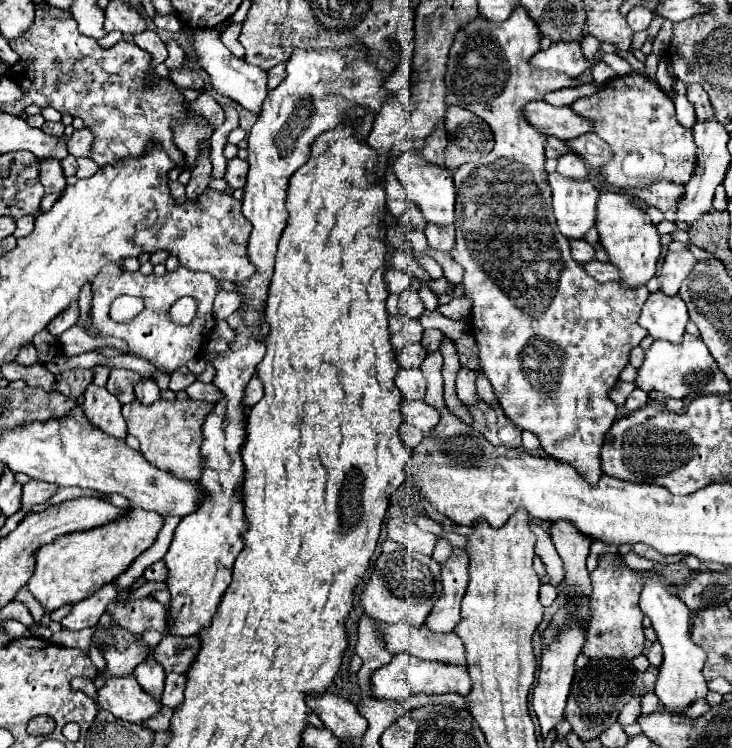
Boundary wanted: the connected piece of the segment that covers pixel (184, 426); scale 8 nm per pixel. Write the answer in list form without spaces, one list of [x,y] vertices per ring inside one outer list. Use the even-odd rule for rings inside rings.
[[[138,400],[124,404],[122,414],[128,422],[128,432],[138,436],[140,440],[140,452],[150,458],[150,462],[158,468],[166,468],[174,472],[176,476],[198,480],[204,472],[202,468],[202,424],[206,416],[212,412],[214,404],[198,402],[198,400],[158,400],[150,406],[138,404]]]

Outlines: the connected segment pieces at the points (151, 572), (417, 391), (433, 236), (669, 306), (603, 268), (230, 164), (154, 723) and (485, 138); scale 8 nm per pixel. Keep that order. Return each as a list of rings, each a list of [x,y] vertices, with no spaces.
[[[159,560],[149,566],[143,573],[147,581],[162,582],[167,578],[168,569],[163,560]]]
[[[400,368],[396,374],[396,386],[402,392],[402,398],[408,401],[422,400],[426,394],[426,380],[422,370],[410,370],[410,368]]]
[[[428,224],[426,226],[426,238],[428,238],[428,246],[432,250],[442,250],[446,254],[450,254],[456,246],[454,242],[454,226],[450,228],[438,228],[436,224]]]
[[[662,292],[650,294],[646,300],[638,324],[646,328],[656,340],[668,340],[672,344],[682,342],[684,328],[688,324],[688,310],[680,296],[666,296]]]
[[[594,260],[592,264],[584,264],[586,266],[586,272],[590,276],[594,276],[594,280],[598,282],[610,282],[610,280],[620,280],[620,272],[614,264],[610,262],[598,262]]]
[[[230,158],[226,160],[226,182],[230,188],[244,188],[246,184],[246,168],[248,168],[248,162],[246,160],[240,160],[240,158]]]
[[[163,706],[157,716],[151,718],[150,722],[146,722],[146,726],[150,726],[150,729],[154,730],[154,732],[165,731],[170,726],[172,715],[172,709]]]
[[[448,106],[444,126],[448,134],[448,168],[458,168],[466,162],[476,162],[494,146],[494,134],[490,126],[470,110],[464,110],[460,106]]]

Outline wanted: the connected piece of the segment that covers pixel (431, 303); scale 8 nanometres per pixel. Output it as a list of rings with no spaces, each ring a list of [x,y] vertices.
[[[422,286],[421,288],[419,288],[418,294],[421,300],[424,302],[426,310],[436,310],[438,308],[438,298],[428,287]]]

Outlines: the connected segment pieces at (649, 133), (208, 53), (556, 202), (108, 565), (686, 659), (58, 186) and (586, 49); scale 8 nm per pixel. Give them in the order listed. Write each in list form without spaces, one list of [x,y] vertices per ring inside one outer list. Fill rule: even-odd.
[[[634,72],[634,74],[626,74],[626,76],[616,76],[610,80],[610,84],[602,86],[596,94],[578,98],[572,104],[572,108],[576,108],[576,112],[582,112],[582,116],[590,116],[592,122],[596,122],[594,132],[602,140],[606,140],[614,152],[612,162],[600,170],[602,176],[606,178],[606,182],[610,182],[618,188],[648,188],[660,180],[686,186],[688,180],[692,178],[694,166],[698,164],[692,132],[678,124],[678,120],[674,116],[674,102],[646,74]]]
[[[196,30],[196,36],[194,36],[194,42],[192,46],[196,48],[196,56],[198,56],[198,62],[200,66],[210,74],[210,84],[224,96],[232,98],[234,102],[238,102],[240,106],[244,106],[246,110],[258,114],[260,108],[262,108],[262,102],[268,94],[268,88],[266,88],[266,72],[254,64],[248,64],[246,60],[242,58],[236,58],[230,54],[230,50],[220,42],[220,34],[216,30]]]
[[[560,172],[548,176],[558,230],[568,240],[580,240],[596,224],[598,188],[588,178],[566,178]]]
[[[130,508],[130,520],[120,520],[118,524],[108,524],[94,532],[62,536],[56,542],[38,548],[34,574],[26,588],[46,612],[58,610],[64,604],[78,604],[84,598],[90,598],[102,584],[118,578],[136,556],[148,550],[154,544],[162,522],[164,518],[160,514]]]
[[[654,578],[646,580],[640,610],[652,620],[652,628],[658,634],[658,642],[664,648],[664,662],[660,666],[660,676],[656,680],[656,696],[668,708],[686,708],[696,698],[704,698],[708,694],[706,680],[702,676],[702,666],[706,662],[706,654],[700,646],[696,646],[690,638],[690,610],[688,606],[670,592],[668,582]]]
[[[56,158],[40,160],[40,182],[46,192],[62,192],[66,188],[66,176],[62,174],[62,166]]]
[[[584,33],[581,48],[584,56],[591,63],[591,66],[596,64],[595,53],[598,51],[599,45],[600,43],[594,36],[590,35],[589,33]]]

